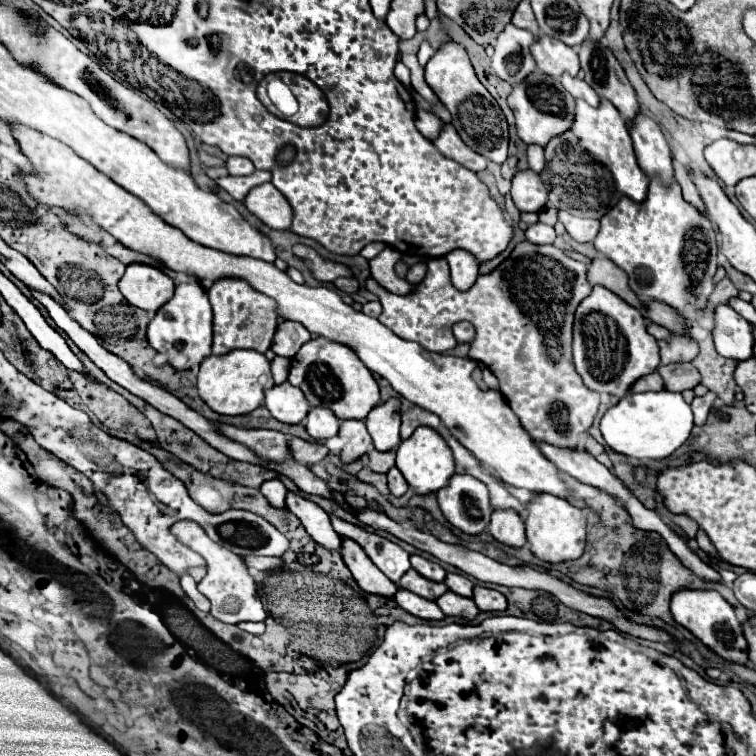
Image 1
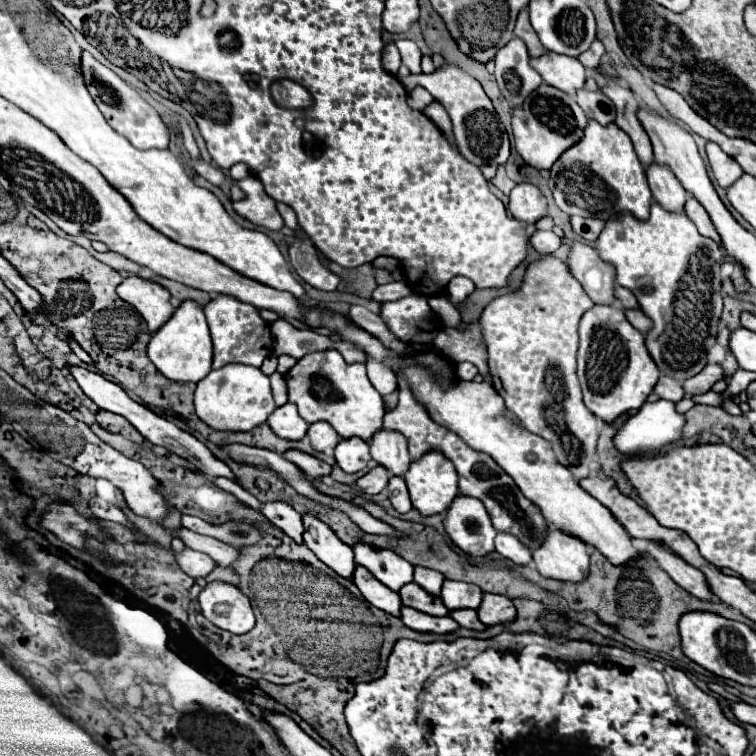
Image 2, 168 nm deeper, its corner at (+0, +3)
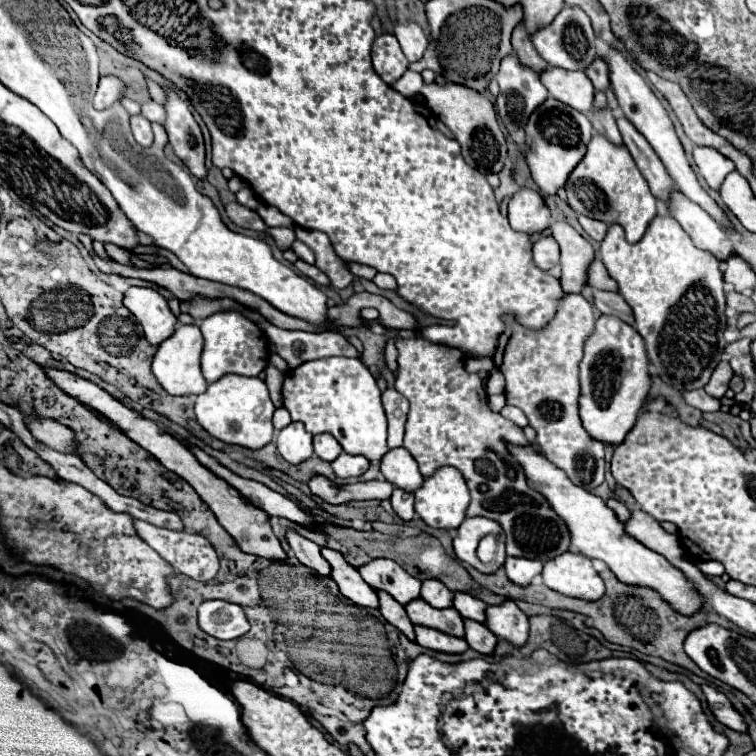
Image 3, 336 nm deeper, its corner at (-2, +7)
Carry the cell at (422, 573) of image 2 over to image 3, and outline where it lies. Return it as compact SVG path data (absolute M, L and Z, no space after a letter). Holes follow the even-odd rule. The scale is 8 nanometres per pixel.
M425 579L423 585L421 585L421 597L437 607L437 609L445 609L445 607L451 607L453 605L453 593L437 579Z

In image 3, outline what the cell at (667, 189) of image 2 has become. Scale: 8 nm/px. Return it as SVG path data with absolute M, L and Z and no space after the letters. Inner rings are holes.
M671 191L665 207L669 215L677 219L679 225L691 235L697 247L711 251L719 261L727 259L733 253L733 247L727 243L727 233L717 227L717 223L713 223L713 219L693 201L689 201L681 191Z

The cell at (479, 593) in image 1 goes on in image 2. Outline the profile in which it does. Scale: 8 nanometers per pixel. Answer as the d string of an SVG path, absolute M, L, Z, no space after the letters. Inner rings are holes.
M483 595L481 607L477 611L479 619L483 625L491 627L491 625L501 625L501 623L509 623L515 621L515 605L511 599L503 597L503 595Z

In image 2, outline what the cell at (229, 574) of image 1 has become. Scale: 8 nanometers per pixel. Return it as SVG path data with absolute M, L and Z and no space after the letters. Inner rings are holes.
M213 581L199 595L201 615L215 627L233 635L245 635L255 627L249 599L233 585Z

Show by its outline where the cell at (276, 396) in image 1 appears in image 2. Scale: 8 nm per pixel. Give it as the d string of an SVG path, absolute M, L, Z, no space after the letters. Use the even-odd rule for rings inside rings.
M293 403L277 407L271 413L267 425L271 427L271 431L275 431L275 435L279 435L281 439L289 439L289 441L301 441L309 429L309 425L299 417Z

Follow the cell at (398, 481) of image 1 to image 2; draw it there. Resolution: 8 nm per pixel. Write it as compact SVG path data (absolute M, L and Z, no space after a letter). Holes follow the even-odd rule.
M391 477L389 485L387 485L387 497L391 501L391 505L395 507L395 511L399 513L407 513L411 511L411 499L409 499L409 491L407 485L401 477Z

